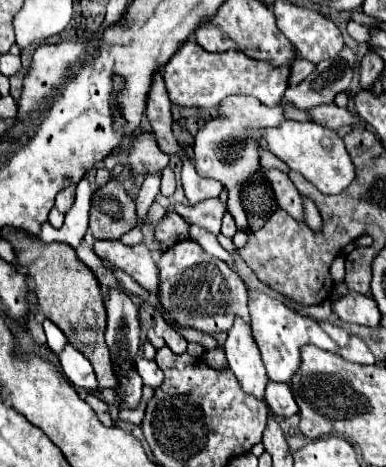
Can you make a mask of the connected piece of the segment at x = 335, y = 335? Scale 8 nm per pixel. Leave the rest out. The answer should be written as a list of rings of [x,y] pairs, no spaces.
[[[322,321],[320,327],[322,327],[322,329],[324,329],[336,343],[340,343],[340,345],[346,345],[346,343],[348,343],[348,333],[346,333],[342,327],[332,325],[330,321]]]

